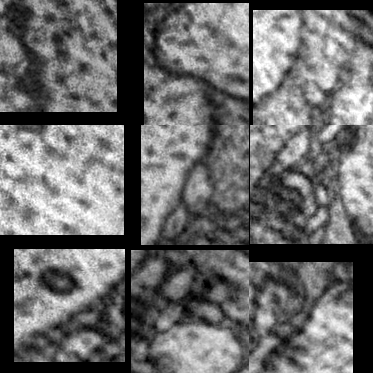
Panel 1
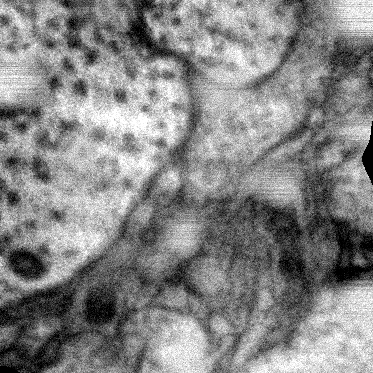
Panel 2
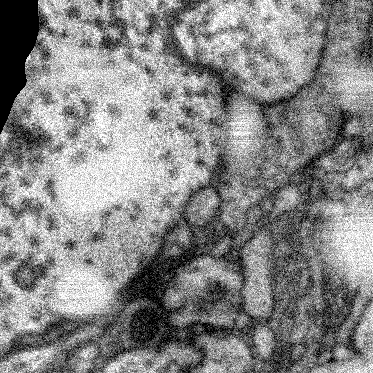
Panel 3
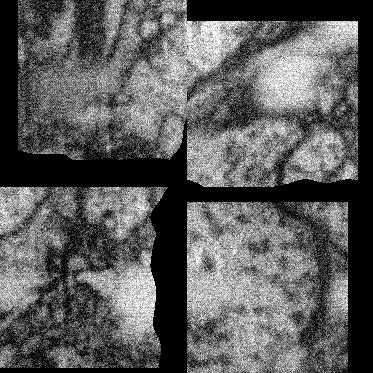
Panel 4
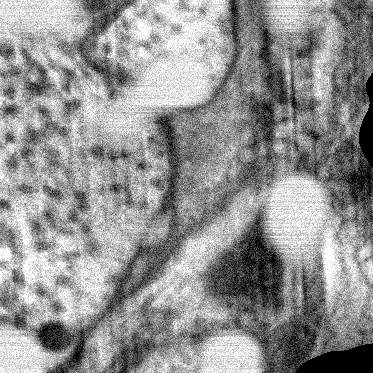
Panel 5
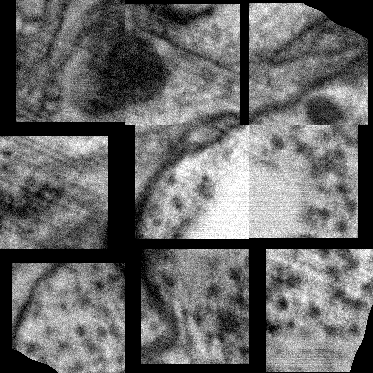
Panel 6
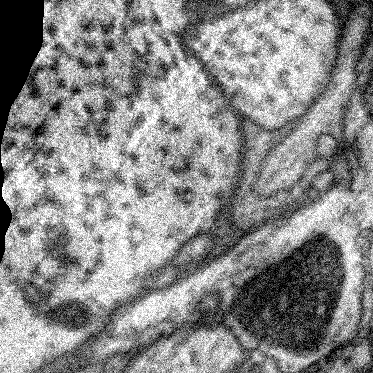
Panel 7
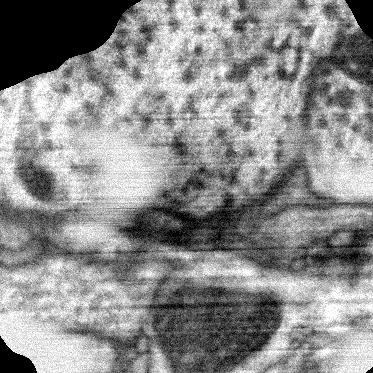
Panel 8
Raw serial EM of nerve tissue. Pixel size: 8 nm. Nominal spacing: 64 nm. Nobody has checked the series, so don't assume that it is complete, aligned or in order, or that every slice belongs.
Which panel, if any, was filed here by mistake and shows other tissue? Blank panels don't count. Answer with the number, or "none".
none

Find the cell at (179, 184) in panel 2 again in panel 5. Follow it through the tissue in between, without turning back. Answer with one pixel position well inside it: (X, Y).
(158, 232)

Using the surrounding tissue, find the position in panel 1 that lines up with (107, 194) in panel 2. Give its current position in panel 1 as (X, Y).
(119, 203)

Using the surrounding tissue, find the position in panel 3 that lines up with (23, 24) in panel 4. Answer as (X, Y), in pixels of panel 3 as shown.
(266, 285)

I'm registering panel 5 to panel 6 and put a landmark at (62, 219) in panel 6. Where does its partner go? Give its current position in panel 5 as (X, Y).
(220, 128)

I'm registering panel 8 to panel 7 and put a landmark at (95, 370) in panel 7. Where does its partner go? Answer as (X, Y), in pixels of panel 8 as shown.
(18, 238)

